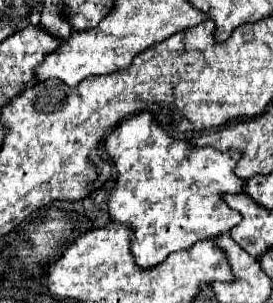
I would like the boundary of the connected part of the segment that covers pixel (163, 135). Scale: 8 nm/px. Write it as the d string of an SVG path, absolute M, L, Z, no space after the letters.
M140 112L126 122L122 122L104 142L104 148L110 160L118 168L116 186L110 194L110 218L116 222L126 222L134 228L136 236L132 240L132 254L136 264L142 268L152 268L168 258L168 254L178 250L192 248L198 240L206 240L218 234L230 232L240 220L242 214L226 206L224 194L244 192L246 180L236 176L234 168L242 154L238 150L214 150L214 148L198 148L192 146L190 140L172 138L166 126L152 112Z

